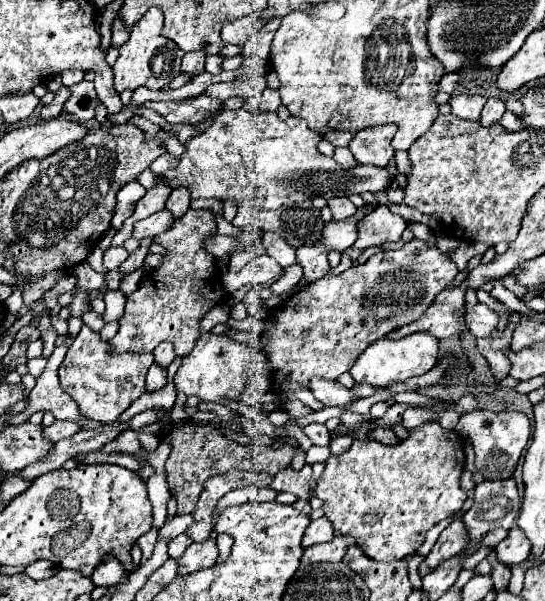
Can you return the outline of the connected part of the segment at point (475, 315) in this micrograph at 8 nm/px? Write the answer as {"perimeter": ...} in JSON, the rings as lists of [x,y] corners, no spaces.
{"perimeter":[[[476,304],[474,308],[464,306],[464,308],[462,308],[462,320],[466,322],[468,330],[470,330],[476,338],[490,336],[490,332],[496,330],[496,326],[498,326],[498,314],[492,312],[492,310],[490,310],[488,306],[484,306],[484,304]]]}

